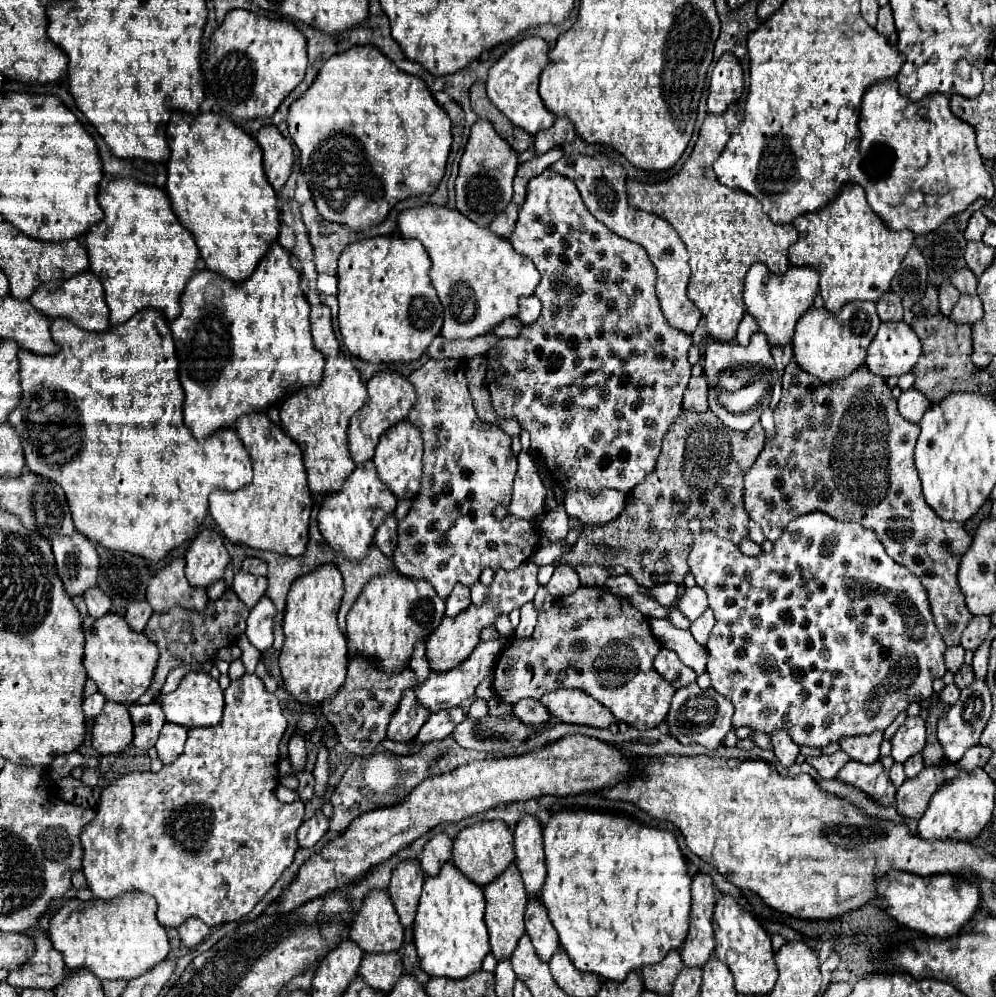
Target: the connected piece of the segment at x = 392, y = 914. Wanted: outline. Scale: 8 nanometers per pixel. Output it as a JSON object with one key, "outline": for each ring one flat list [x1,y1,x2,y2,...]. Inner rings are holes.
{"outline":[[384,890,366,894,348,934,364,952,394,952,402,946,404,928]]}

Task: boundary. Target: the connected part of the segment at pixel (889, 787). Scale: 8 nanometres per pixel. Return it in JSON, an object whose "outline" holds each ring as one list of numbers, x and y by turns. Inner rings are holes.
{"outline":[[850,760,846,762,846,766,842,766,838,778,846,784,852,784,864,790,868,796,872,796,880,804,894,802,896,786,890,782,890,778,886,778,886,768,882,766,880,760,874,764,862,764,862,762]]}

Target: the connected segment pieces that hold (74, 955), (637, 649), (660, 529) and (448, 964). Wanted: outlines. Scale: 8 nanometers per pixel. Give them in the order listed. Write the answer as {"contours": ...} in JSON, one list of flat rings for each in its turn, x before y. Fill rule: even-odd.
{"contours":[[[138,890,112,900,68,900,52,914,48,934,54,948,62,952,68,970,88,968,100,980,136,978,162,962,170,952,166,930,156,920,154,898]],[[580,586,574,594,558,598,550,610,538,614,538,624,530,638,510,640,494,670,494,692,512,706,522,698,540,700,542,694,556,688,578,688,606,706,616,720,622,720,636,730,650,730,666,720,676,692,652,666,658,648,662,648,662,644,650,632,650,620,640,610,632,608,626,598,608,594,602,588]],[[682,410,662,440,662,452,654,472,626,496,626,508,622,514,610,524,598,526,598,530,586,526,574,548,564,552,558,562,572,568,574,562,584,562,586,566,604,564,608,568,620,564,638,586,654,588,668,582,682,586,684,576,690,572,686,560,688,546,692,544,688,528,692,518,698,518,706,530,734,544,748,538,750,518,742,502,742,478,762,452,764,438,766,434,760,422,748,432,734,432,722,426,718,416,710,410,702,414],[596,542,626,552,616,558,604,558,596,550]],[[446,862,446,866,442,866,436,876,426,876,424,880,424,890,414,920,414,944,418,948,418,962,422,970,426,970,430,976,446,978,466,978,468,974,480,970,482,958,490,952,484,924,484,892,480,886,470,882,452,862]]]}

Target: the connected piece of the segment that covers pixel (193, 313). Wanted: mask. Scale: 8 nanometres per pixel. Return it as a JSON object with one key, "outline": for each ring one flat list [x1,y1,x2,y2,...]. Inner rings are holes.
{"outline":[[274,242,264,258,260,260,254,274,236,284,230,284,230,290,220,290,222,296,214,302,206,302,204,292,216,290,224,278,210,270,198,270,188,280,184,296,180,300,182,312,170,322,170,330,178,350,180,362,180,384,184,388,184,424,194,434,194,438,210,436,220,428,230,428,236,420,250,412,268,410,274,404,280,404,292,390,314,386,322,380,324,358,312,344,310,334,310,304,300,288,300,274,292,266,292,254]]}

